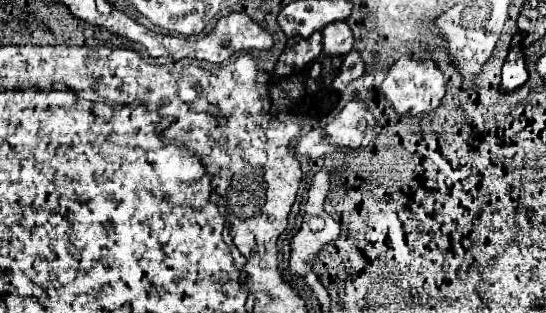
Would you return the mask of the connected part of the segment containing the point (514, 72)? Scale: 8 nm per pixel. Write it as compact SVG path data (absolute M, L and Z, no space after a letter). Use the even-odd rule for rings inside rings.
M515 41L509 55L507 55L507 61L503 65L503 93L511 93L515 91L519 85L523 85L525 81L529 79L529 73L527 73L527 67L525 67L525 53L523 53L523 47L521 47L521 41Z

